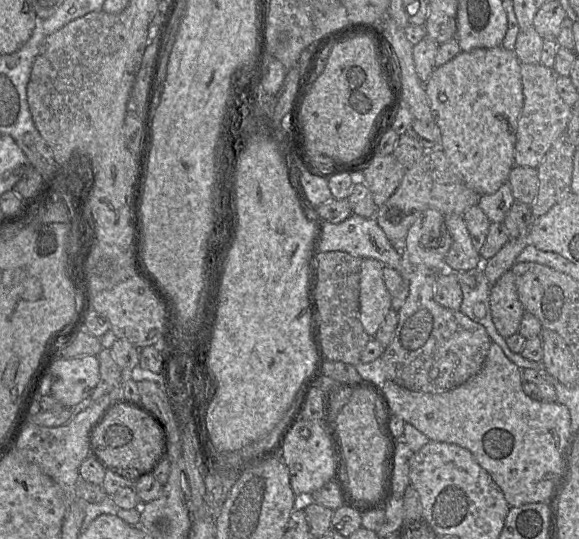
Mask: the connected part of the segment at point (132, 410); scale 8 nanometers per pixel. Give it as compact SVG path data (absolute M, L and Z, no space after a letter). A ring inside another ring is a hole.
M118 402L106 412L95 429L92 443L97 454L107 464L119 469L145 471L160 453L162 433L157 419L142 405Z

